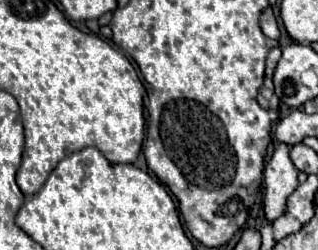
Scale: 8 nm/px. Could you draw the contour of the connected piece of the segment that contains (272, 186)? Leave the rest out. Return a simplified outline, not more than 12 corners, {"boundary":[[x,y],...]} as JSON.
{"boundary":[[277,143],[265,167],[263,211],[269,223],[285,215],[297,189],[289,145]]}

